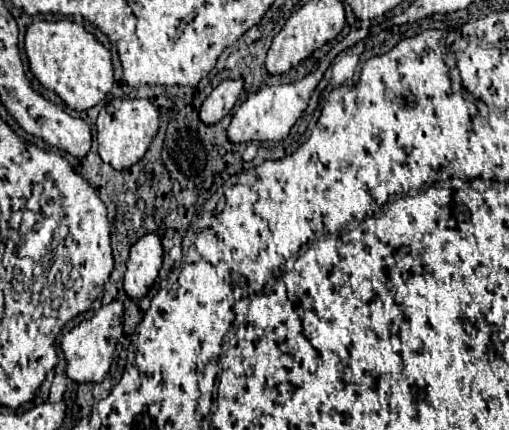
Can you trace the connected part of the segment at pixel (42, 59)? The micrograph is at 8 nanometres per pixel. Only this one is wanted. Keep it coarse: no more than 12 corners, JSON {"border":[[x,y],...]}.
{"border":[[35,21],[35,79],[87,111],[113,87],[111,53],[75,21]]}

